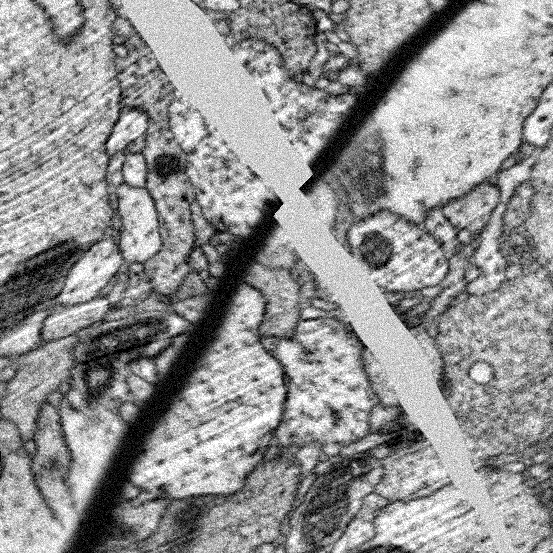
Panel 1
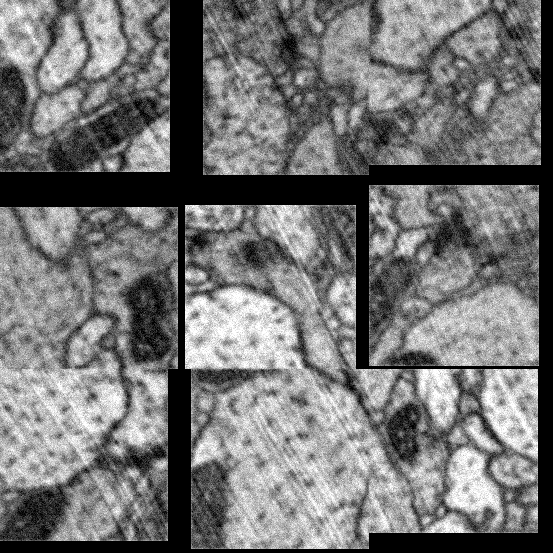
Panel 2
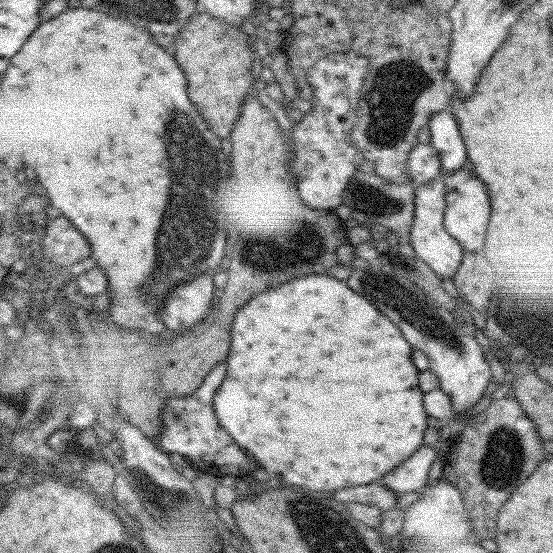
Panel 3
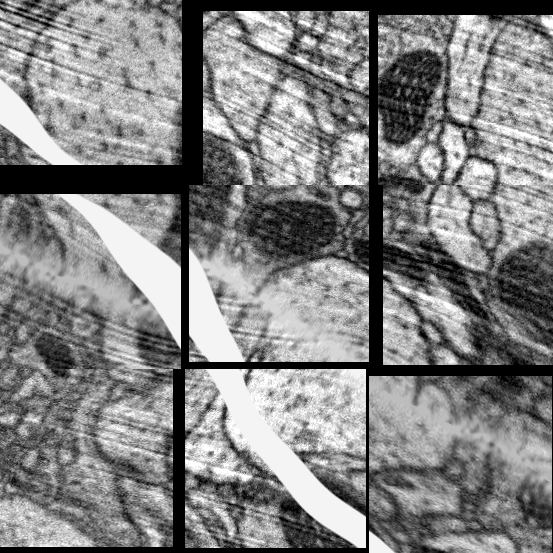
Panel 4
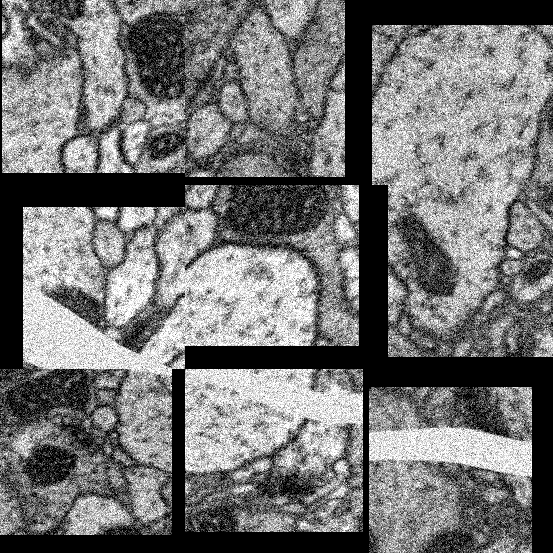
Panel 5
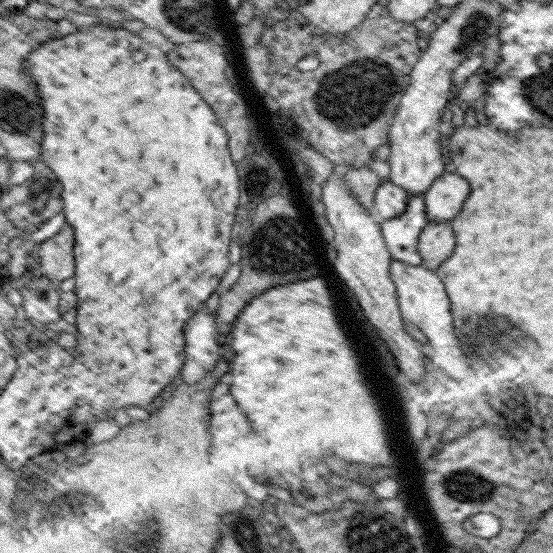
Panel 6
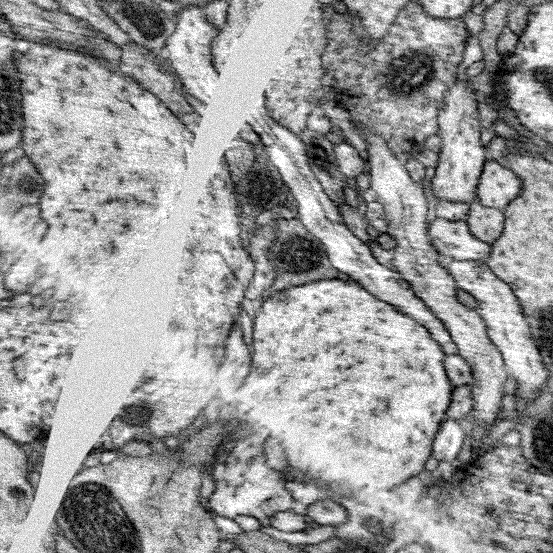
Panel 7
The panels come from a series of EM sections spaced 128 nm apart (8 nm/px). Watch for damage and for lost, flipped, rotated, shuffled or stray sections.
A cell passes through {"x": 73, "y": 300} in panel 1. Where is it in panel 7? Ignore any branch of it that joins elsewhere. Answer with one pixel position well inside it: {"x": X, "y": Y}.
{"x": 500, "y": 186}

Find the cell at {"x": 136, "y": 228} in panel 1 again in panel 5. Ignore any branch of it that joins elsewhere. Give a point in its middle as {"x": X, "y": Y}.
{"x": 123, "y": 290}

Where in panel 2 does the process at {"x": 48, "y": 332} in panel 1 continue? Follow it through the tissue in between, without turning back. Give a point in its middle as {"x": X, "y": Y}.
{"x": 53, "y": 110}

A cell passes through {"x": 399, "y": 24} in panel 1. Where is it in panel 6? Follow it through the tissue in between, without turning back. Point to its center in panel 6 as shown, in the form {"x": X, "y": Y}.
{"x": 202, "y": 63}

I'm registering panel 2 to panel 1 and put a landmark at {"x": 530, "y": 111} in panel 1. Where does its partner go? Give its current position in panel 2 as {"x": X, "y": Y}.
{"x": 359, "y": 501}

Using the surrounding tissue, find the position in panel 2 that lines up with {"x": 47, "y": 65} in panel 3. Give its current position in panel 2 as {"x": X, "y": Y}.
{"x": 337, "y": 433}

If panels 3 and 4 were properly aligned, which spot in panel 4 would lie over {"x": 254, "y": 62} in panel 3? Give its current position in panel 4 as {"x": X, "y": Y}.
{"x": 284, "y": 60}

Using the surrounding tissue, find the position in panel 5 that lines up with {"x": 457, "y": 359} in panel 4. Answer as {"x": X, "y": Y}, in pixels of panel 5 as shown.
{"x": 99, "y": 392}

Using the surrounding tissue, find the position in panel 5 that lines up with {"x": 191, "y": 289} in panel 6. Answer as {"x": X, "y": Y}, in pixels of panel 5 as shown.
{"x": 394, "y": 253}

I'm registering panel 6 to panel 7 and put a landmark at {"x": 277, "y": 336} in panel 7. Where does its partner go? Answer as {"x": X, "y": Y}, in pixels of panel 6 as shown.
{"x": 266, "y": 335}

